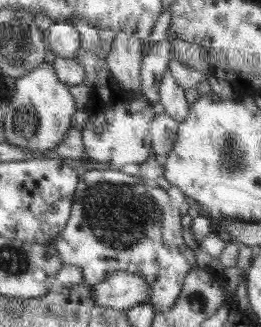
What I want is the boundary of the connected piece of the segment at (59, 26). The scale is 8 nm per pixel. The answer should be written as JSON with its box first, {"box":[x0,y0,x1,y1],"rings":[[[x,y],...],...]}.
{"box":[45,21,80,58],"rings":[[[56,21],[45,31],[49,49],[61,58],[73,58],[79,55],[80,34],[69,21]]]}

